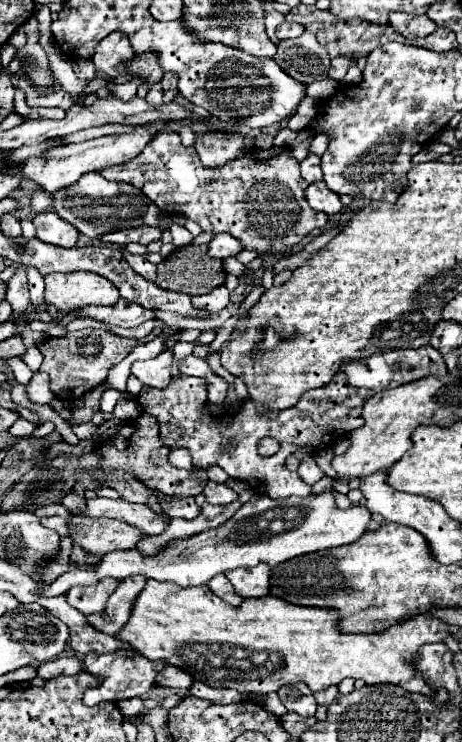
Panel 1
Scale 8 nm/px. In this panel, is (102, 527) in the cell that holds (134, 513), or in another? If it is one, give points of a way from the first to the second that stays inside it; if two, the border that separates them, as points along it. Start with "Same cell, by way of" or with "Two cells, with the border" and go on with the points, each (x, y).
Two cells, with the border (81, 513), (83, 516), (91, 518), (105, 517), (125, 521), (127, 524), (131, 524), (131, 526), (140, 528), (146, 535)

